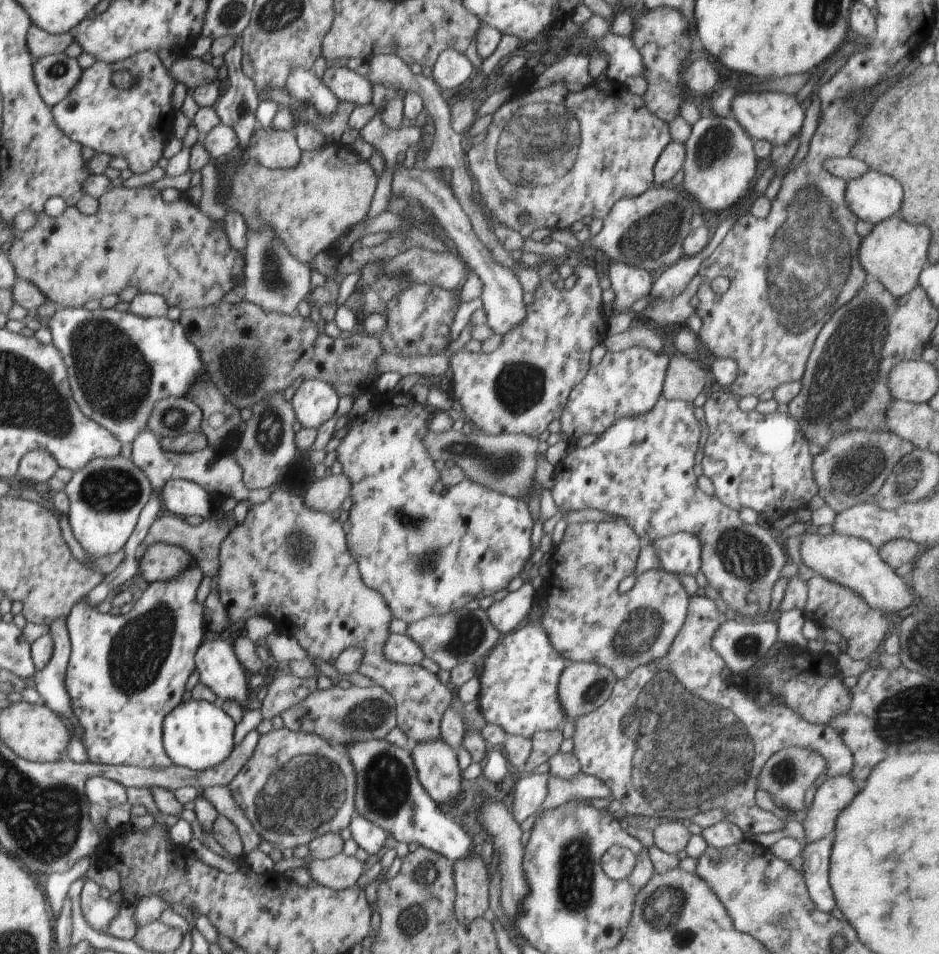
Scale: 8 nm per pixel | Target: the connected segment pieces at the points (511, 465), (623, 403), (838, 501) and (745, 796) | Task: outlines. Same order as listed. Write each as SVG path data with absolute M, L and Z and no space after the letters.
M429 428L422 438L422 443L434 462L444 460L447 464L457 464L462 468L465 476L473 481L510 497L524 500L536 487L534 477L537 456L544 455L549 448L548 444L542 442L540 438L524 434L488 435L475 430L469 436L465 436L461 431L456 432L453 429L436 433Z
M632 346L621 352L607 351L602 362L592 367L570 392L560 418L562 437L574 443L586 434L600 437L619 419L638 417L653 410L661 398L668 366L667 351L658 355L643 346Z
M854 430L839 435L822 449L821 454L814 456L814 479L820 497L838 514L859 503L872 502L893 472L894 466L912 452L914 446L887 430Z
M695 595L689 600L687 611L687 618L685 624L680 628L680 632L676 636L674 643L671 645L668 653L660 658L658 661L647 663L646 665L638 666L632 670L624 679L618 680L617 684L610 694L610 698L606 700L597 710L590 712L588 715L576 718L573 723L576 727L573 740L573 754L580 762L581 772L585 775L594 776L606 783L612 791L614 799L619 800L622 806L627 810L629 817L633 815L643 815L644 817L658 818L661 820L683 820L685 823L690 824L691 816L699 814L700 811L706 811L709 808L722 808L728 814L729 820L735 826L742 830L746 835L760 835L761 833L772 833L773 831L781 830L786 821L780 820L772 814L770 808L757 806L755 804L755 795L757 792L757 779L761 774L762 768L765 763L780 750L787 747L807 747L819 753L827 761L827 777L836 777L837 775L849 776L852 773L853 756L850 748L846 747L840 736L829 726L820 725L807 722L801 718L800 714L791 710L783 699L778 697L772 699L766 706L760 706L755 699L740 688L736 686L725 676L727 669L724 660L711 648L713 635L723 622L723 614L719 612L714 601L706 596Z

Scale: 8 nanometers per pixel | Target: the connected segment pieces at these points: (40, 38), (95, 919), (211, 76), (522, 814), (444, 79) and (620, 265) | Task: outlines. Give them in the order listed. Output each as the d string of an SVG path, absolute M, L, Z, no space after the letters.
M32 25L27 42L29 50L36 61L43 57L64 53L68 46L75 42L75 34L71 32L52 35L48 31L42 30L41 27Z
M87 881L79 897L79 910L84 919L96 930L105 932L107 925L117 916L117 908L111 902L99 895L100 886L93 881Z
M182 57L169 70L171 78L186 85L189 91L215 81L220 84L218 70L212 68L208 60L203 58Z
M531 774L517 783L513 803L513 818L518 825L521 825L526 818L530 818L548 794L548 780L552 774Z
M448 48L438 56L432 72L433 80L442 90L456 90L472 76L474 66L462 52Z
M621 261L610 264L608 277L616 295L612 316L630 309L636 301L647 297L653 286L652 276L648 270Z

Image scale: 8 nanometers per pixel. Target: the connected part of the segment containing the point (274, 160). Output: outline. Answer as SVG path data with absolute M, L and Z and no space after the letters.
M258 125L251 144L248 147L238 146L232 152L232 156L236 158L242 151L246 151L253 160L268 169L294 169L299 166L303 154L298 147L294 131L276 130L272 125L268 128Z

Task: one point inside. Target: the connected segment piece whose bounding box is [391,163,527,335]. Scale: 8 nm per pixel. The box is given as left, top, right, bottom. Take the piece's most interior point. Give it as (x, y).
(502, 294)

